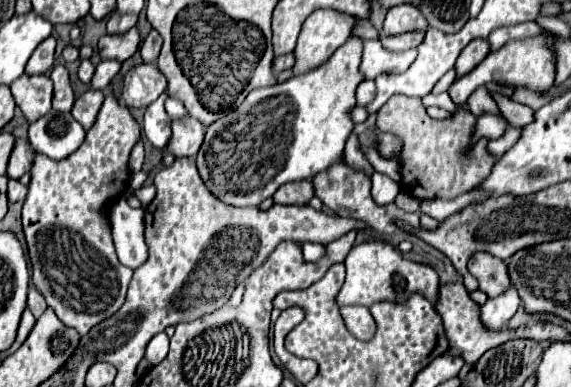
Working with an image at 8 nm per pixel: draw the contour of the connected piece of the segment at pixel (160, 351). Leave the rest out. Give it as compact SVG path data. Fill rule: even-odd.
M158 333L150 341L150 363L158 365L166 355L168 355L168 335L166 333Z

